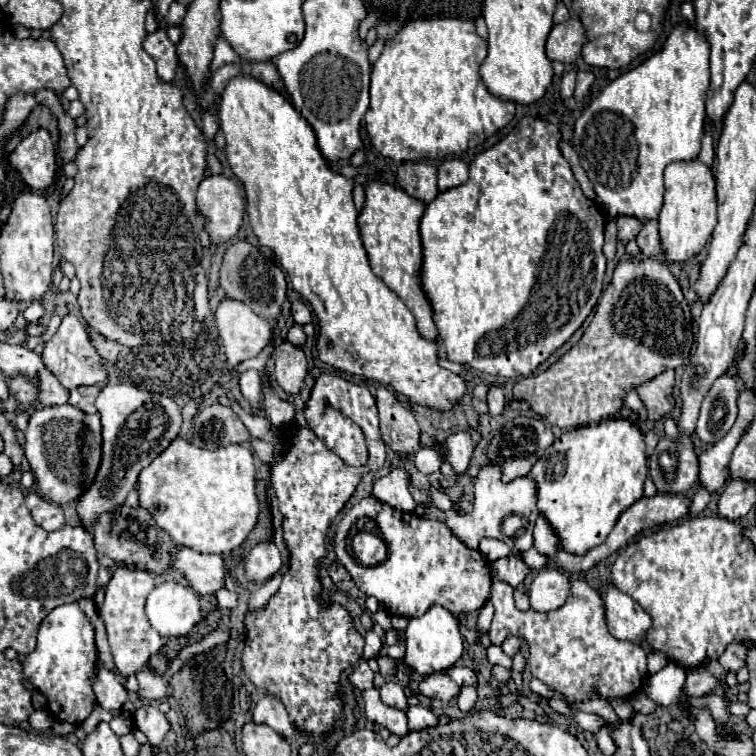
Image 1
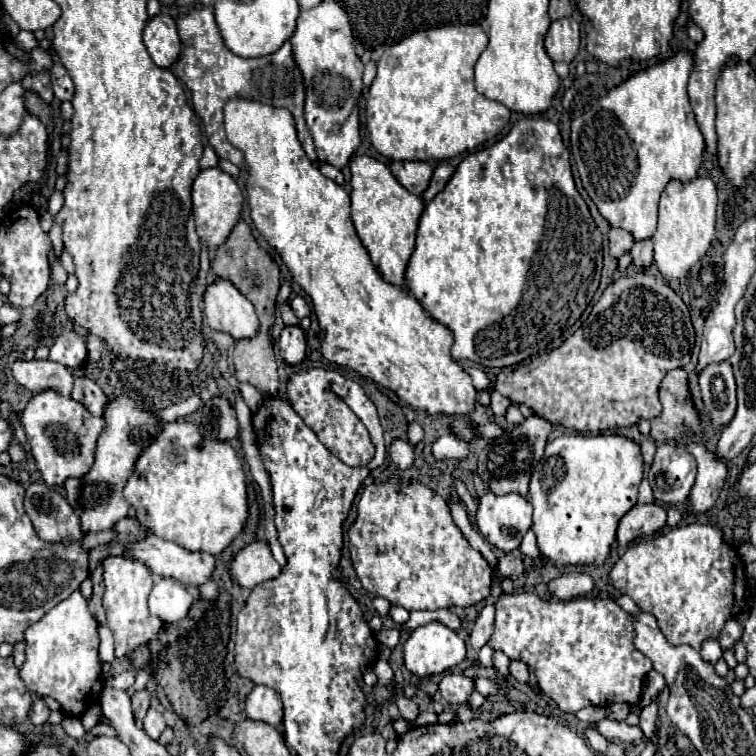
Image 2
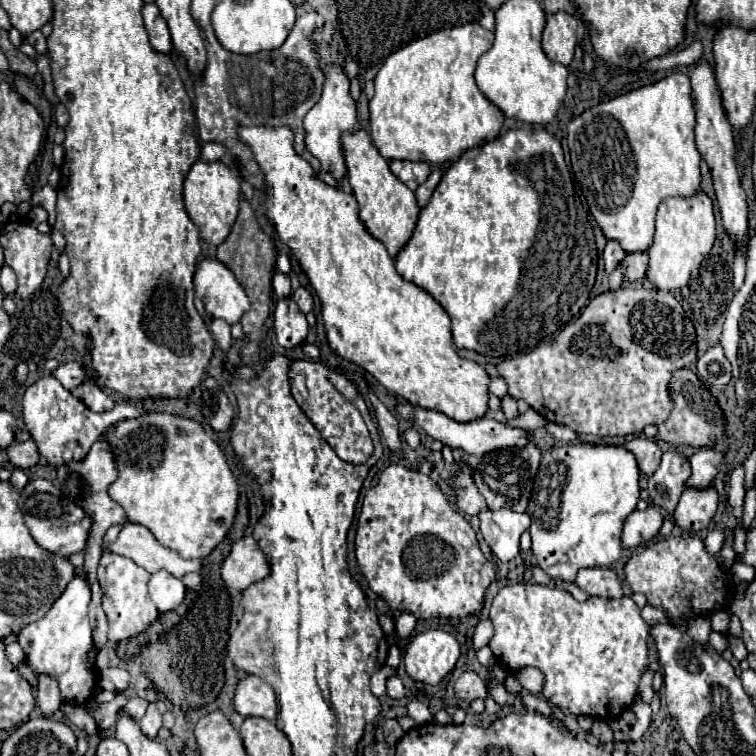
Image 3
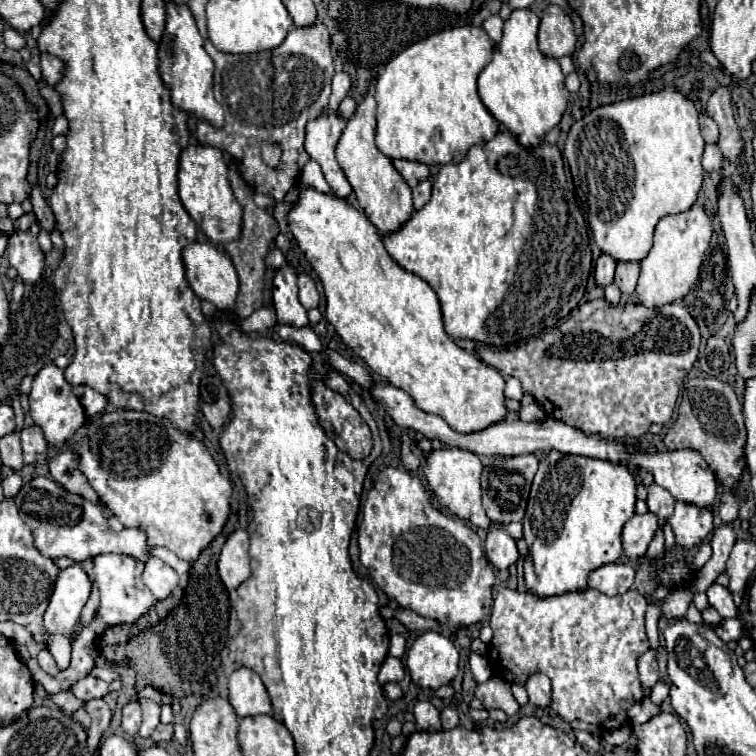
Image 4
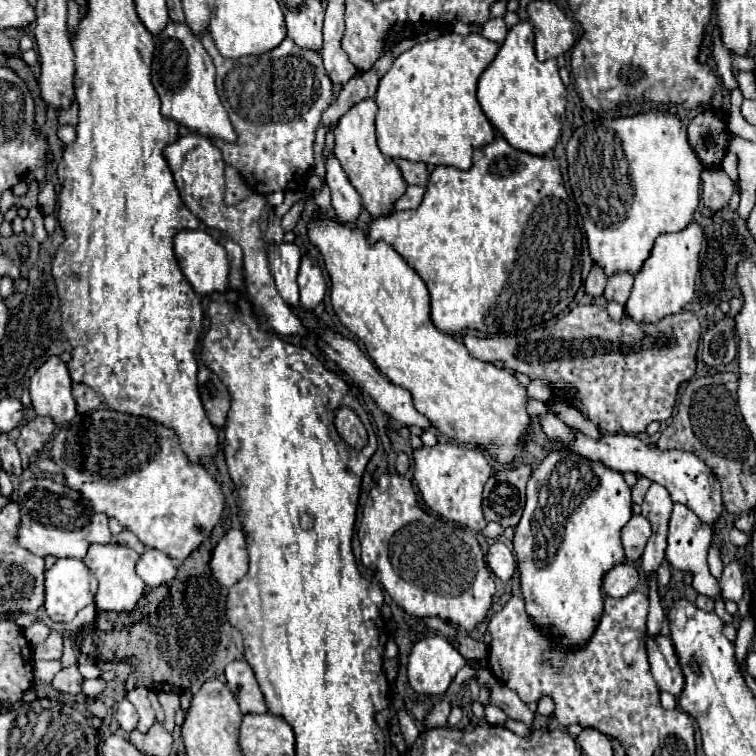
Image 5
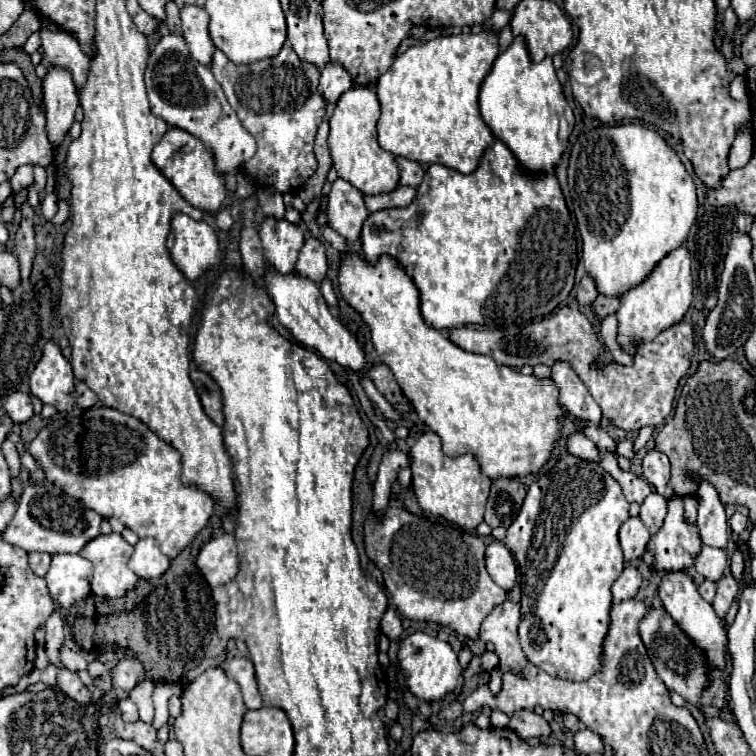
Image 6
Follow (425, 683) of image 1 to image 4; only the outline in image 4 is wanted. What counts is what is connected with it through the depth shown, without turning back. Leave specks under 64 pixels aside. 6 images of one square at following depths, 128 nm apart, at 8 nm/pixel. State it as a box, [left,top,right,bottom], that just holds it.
[476,676,520,716]

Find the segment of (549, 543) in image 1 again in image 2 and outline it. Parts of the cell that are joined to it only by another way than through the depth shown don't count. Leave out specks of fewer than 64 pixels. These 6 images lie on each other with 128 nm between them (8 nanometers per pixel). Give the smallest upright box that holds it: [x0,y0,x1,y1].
[520,530,540,558]

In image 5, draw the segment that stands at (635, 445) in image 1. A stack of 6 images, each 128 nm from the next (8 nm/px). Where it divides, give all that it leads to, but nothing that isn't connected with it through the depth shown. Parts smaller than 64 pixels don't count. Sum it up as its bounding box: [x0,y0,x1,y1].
[514,450,632,648]

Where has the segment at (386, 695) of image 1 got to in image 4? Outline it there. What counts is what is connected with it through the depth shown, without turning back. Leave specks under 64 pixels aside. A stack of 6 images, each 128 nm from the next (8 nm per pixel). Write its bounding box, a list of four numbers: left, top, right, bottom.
[414,702,442,732]

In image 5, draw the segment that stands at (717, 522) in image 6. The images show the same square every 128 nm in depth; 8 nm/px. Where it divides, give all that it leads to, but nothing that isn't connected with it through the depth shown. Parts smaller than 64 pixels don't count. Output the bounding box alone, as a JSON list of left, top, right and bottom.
[554,430,724,578]

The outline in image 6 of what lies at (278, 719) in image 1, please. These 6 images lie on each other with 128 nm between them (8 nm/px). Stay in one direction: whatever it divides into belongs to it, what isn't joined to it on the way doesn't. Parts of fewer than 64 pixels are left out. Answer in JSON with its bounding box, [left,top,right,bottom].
[226,656,262,710]

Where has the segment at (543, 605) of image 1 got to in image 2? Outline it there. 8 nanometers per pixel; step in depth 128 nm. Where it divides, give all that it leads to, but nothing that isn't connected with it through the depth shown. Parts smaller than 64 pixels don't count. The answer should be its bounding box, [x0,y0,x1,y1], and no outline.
[548,572,594,600]

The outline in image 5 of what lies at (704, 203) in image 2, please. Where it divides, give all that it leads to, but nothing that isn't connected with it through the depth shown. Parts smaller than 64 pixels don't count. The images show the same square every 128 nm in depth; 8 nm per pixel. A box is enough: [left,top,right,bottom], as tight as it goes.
[626,222,702,322]

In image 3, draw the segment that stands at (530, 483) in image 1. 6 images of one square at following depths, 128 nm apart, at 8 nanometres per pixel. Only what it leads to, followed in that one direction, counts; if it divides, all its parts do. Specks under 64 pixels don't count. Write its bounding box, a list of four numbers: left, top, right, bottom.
[480,508,530,562]

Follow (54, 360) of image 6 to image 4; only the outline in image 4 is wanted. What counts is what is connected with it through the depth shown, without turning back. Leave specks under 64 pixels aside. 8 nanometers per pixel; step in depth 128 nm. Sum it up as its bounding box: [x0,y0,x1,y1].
[30,364,86,448]

